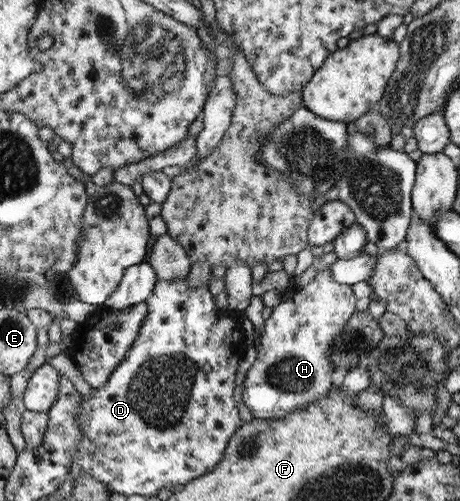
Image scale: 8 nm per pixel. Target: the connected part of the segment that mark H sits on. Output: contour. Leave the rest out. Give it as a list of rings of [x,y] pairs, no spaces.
[[[330,269],[317,271],[313,280],[305,286],[293,284],[289,291],[282,292],[280,303],[272,307],[270,317],[265,320],[265,333],[260,339],[259,352],[256,360],[248,370],[242,388],[245,405],[250,409],[253,418],[279,419],[290,415],[302,405],[322,399],[331,391],[333,384],[334,365],[330,360],[333,342],[339,338],[345,324],[356,312],[357,298],[351,286],[335,281]]]

